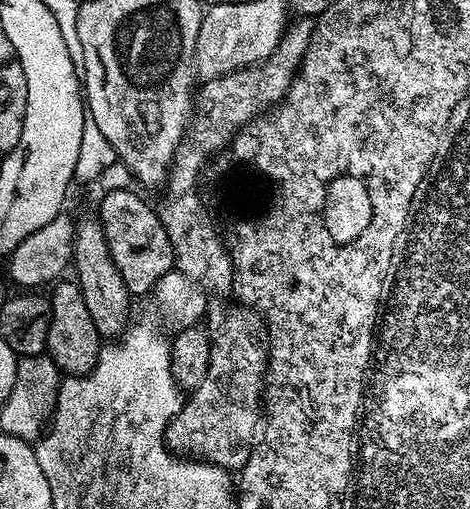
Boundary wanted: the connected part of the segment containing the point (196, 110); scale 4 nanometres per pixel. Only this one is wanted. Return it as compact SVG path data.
M300 17L295 21L299 22L292 21L284 29L277 48L273 48L273 52L265 61L246 66L243 70L234 70L231 74L222 74L219 78L208 78L202 83L203 87L200 85L194 91L189 121L171 159L165 185L162 187L163 203L158 203L157 213L171 241L175 266L204 292L230 291L233 286L233 271L231 258L228 257L227 249L223 247L222 239L213 225L212 215L208 207L207 210L203 207L203 202L195 191L199 169L202 168L207 154L213 153L214 150L222 151L235 130L260 113L263 107L259 106L265 105L266 102L278 103L286 95L300 64L303 63L315 27L314 21L309 18Z

